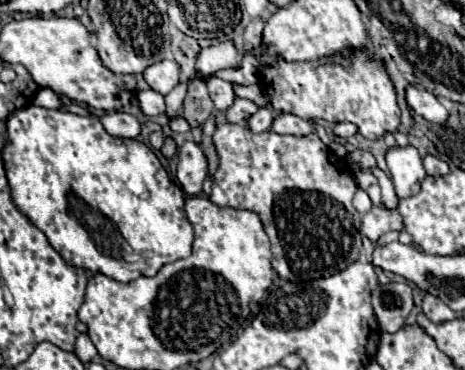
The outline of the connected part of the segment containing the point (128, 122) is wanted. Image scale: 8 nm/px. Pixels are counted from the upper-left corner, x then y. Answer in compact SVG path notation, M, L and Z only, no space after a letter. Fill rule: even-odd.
M106 113L100 117L104 129L114 135L114 137L122 137L122 139L136 139L140 135L140 123L136 117L128 115L128 113Z

